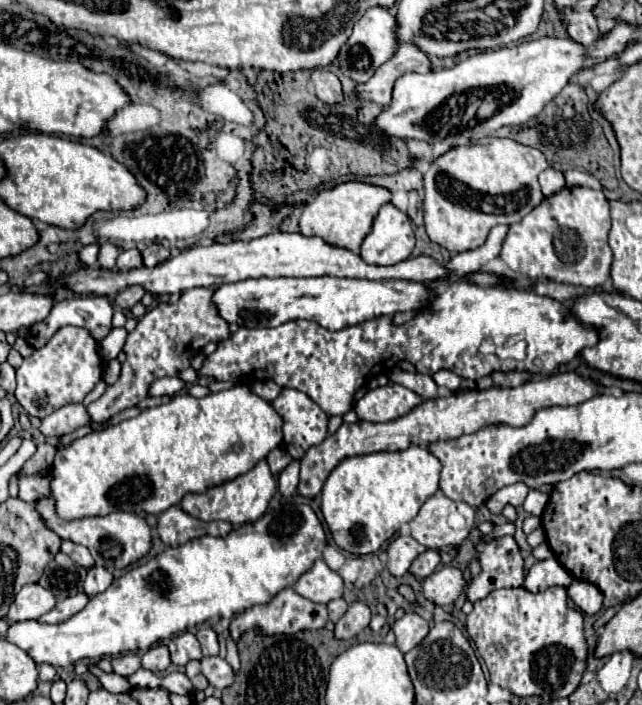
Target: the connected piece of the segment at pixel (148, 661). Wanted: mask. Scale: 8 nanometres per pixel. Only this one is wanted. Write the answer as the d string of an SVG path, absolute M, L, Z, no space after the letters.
M154 645L144 657L142 657L142 667L150 669L154 673L162 673L170 667L170 653L166 645Z

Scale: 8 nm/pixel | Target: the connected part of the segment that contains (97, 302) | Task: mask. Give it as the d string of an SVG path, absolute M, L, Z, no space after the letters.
M74 297L58 301L44 321L28 329L26 341L32 347L44 347L48 339L66 325L84 327L100 341L112 329L112 305L106 297Z

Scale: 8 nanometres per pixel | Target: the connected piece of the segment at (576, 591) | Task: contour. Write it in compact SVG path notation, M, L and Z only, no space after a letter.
M574 581L568 587L568 597L574 601L574 605L586 613L586 615L596 615L602 607L602 595L600 589L592 583L584 583L584 581Z

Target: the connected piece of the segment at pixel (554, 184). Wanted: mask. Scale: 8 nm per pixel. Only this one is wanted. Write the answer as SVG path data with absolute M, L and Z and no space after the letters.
M546 169L540 173L540 187L542 187L544 197L550 197L566 187L566 177L558 169Z

